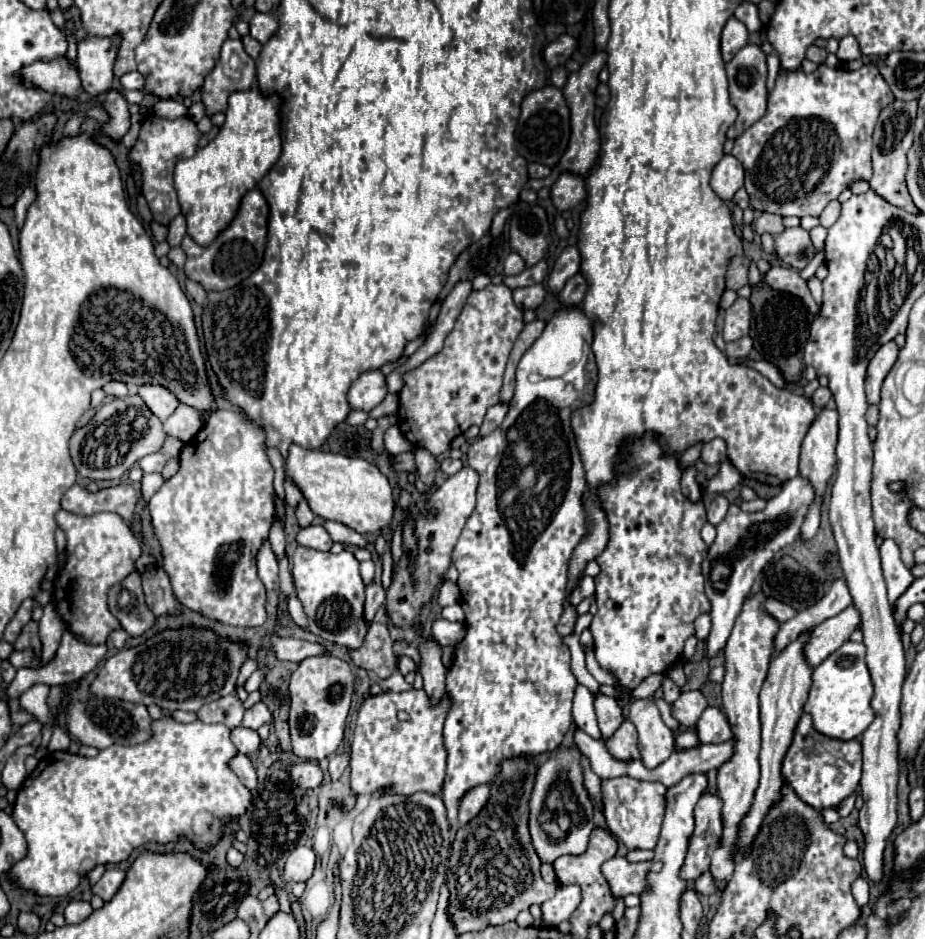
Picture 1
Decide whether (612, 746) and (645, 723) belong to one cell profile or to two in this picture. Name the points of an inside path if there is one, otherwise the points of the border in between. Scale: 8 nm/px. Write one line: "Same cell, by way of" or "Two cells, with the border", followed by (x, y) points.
Two cells, with the border (626, 715), (632, 720), (632, 723), (634, 723), (635, 728), (637, 729), (641, 760)

